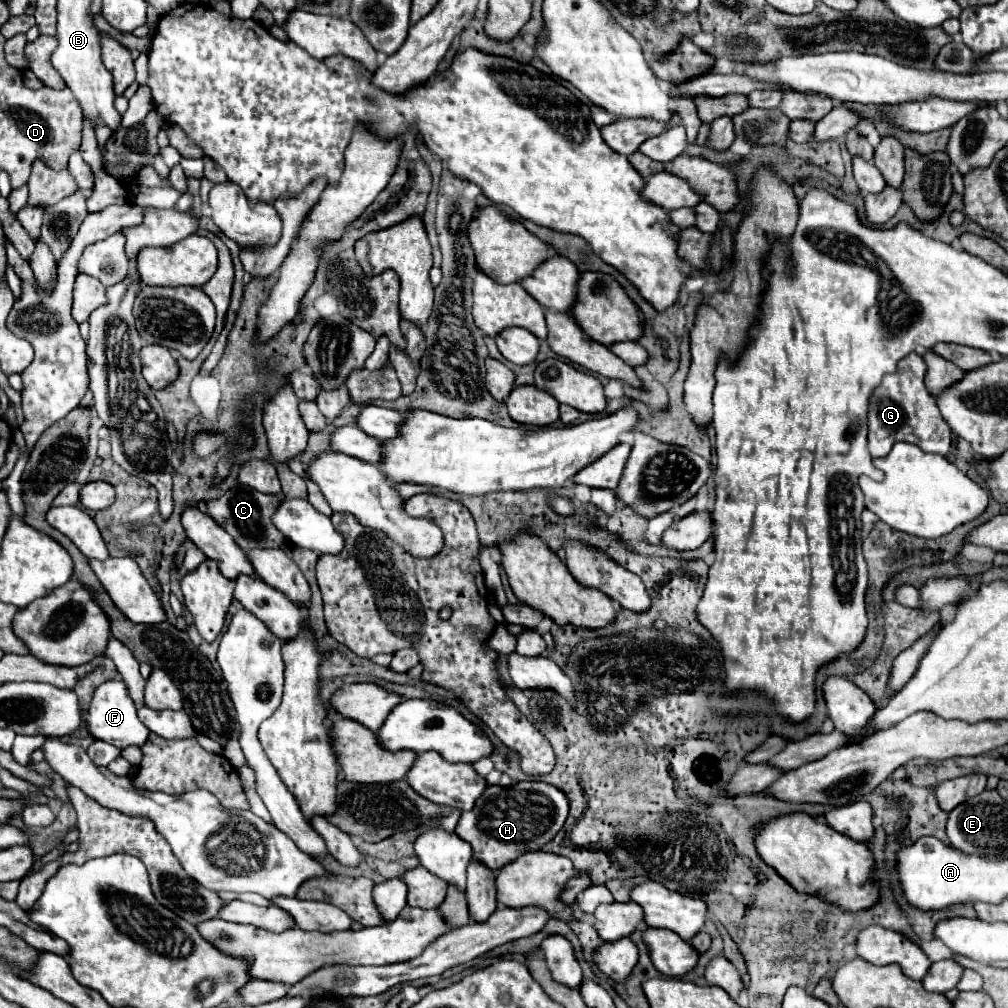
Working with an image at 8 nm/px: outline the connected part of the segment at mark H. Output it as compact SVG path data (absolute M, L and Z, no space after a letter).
M522 781L510 787L488 785L474 809L462 813L456 833L472 845L474 859L498 871L528 851L540 851L562 829L566 815L566 795L544 781Z

